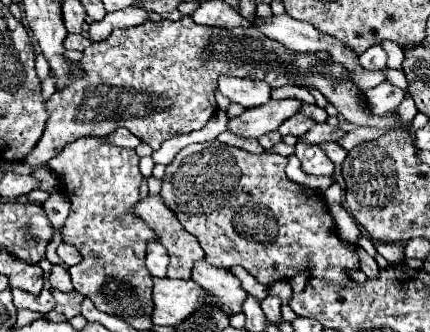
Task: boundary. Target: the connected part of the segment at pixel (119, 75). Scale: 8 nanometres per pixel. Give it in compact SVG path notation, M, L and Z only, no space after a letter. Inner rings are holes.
M183 16L179 22L159 20L159 22L145 22L145 24L133 26L133 28L115 28L113 34L105 42L91 44L83 52L83 58L79 60L79 68L83 70L83 74L69 76L69 84L63 90L55 92L47 100L49 122L47 122L41 142L33 148L33 154L29 154L29 158L25 158L27 164L41 166L41 164L49 162L55 154L59 154L67 144L71 144L79 138L85 138L85 136L107 136L113 130L117 130L117 126L127 128L141 142L147 142L153 150L159 150L161 144L173 136L201 130L207 124L207 120L217 112L215 88L217 88L219 76L239 76L239 78L265 80L271 88L285 86L285 84L293 84L293 86L301 86L301 88L315 88L351 124L373 126L379 130L387 130L387 128L409 130L411 128L411 122L401 122L397 118L397 112L391 112L387 116L371 114L367 108L363 90L357 88L357 84L351 80L353 74L345 66L341 66L339 62L335 62L331 58L319 60L315 54L289 50L289 48L281 46L279 42L265 38L265 34L261 34L253 26L221 30L221 28L211 28L211 26L199 26L193 22L191 16Z

